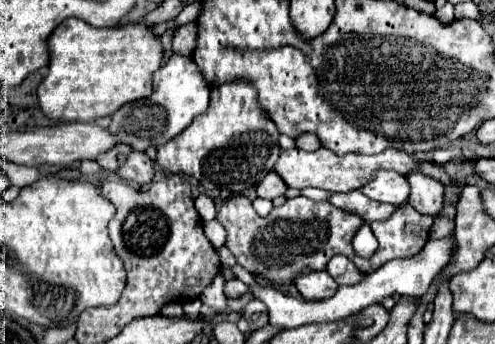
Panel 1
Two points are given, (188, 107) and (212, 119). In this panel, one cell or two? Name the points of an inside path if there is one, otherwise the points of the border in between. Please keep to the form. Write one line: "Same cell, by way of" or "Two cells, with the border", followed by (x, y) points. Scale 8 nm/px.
Two cells, with the border (158, 148), (165, 145), (170, 139), (176, 138), (176, 135), (179, 135), (186, 129), (199, 114), (204, 114), (208, 111), (211, 88)

